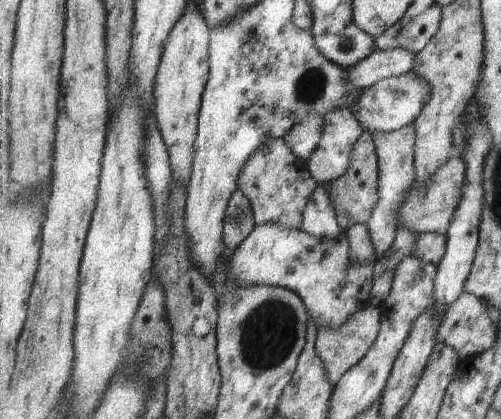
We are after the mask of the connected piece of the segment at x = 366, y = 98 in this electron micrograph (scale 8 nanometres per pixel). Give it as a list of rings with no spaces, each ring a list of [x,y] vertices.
[[[413,72],[386,78],[363,89],[358,96],[358,109],[352,113],[365,131],[369,131],[372,135],[375,133],[387,134],[415,122],[431,99],[432,88],[430,84],[423,77]]]

